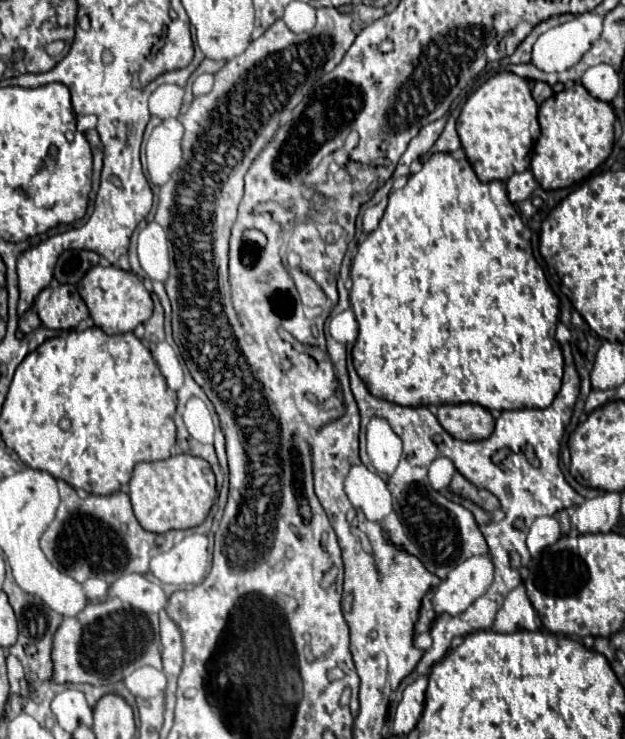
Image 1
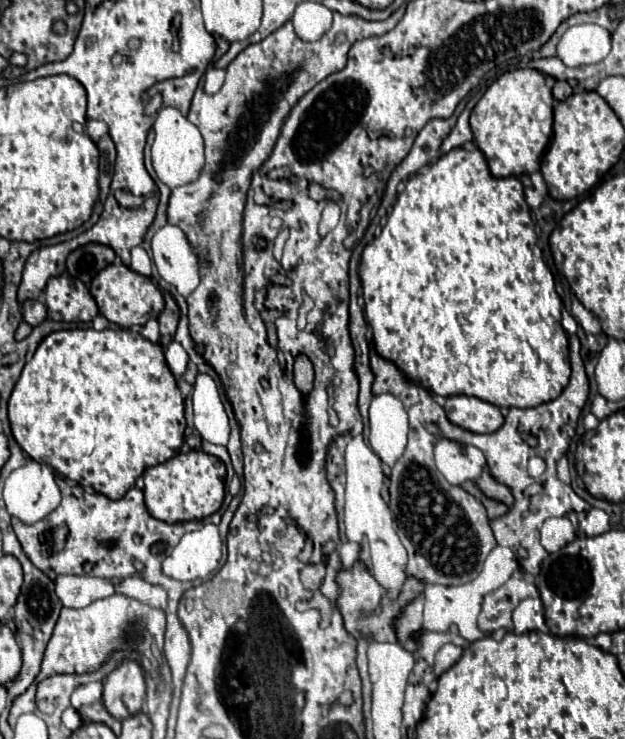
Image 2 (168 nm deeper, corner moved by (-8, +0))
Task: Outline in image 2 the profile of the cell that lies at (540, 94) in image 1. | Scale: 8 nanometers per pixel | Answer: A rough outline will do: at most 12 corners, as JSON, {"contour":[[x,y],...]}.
{"contour":[[557,80],[552,87],[554,99],[564,101],[572,95],[566,81]]}

